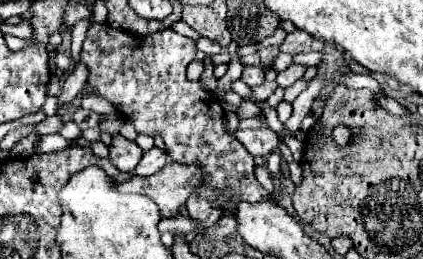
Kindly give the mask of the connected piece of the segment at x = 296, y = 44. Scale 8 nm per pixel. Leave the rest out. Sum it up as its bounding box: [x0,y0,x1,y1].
[280,30,324,54]

